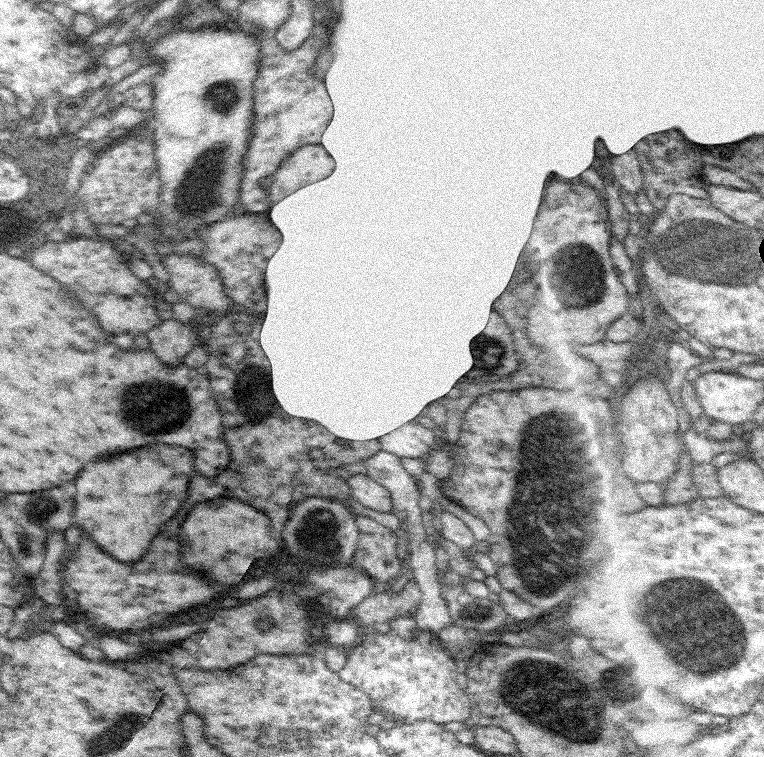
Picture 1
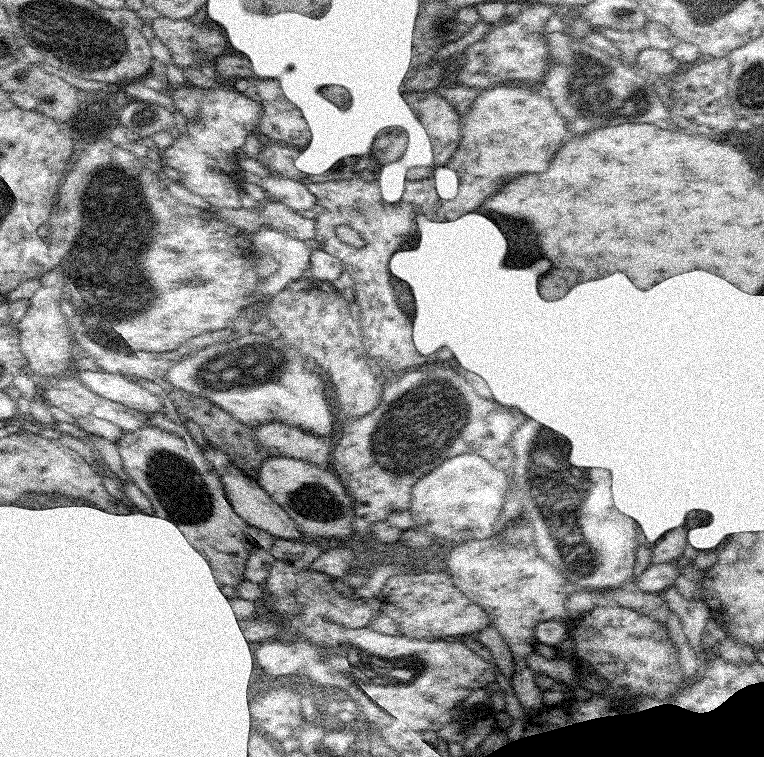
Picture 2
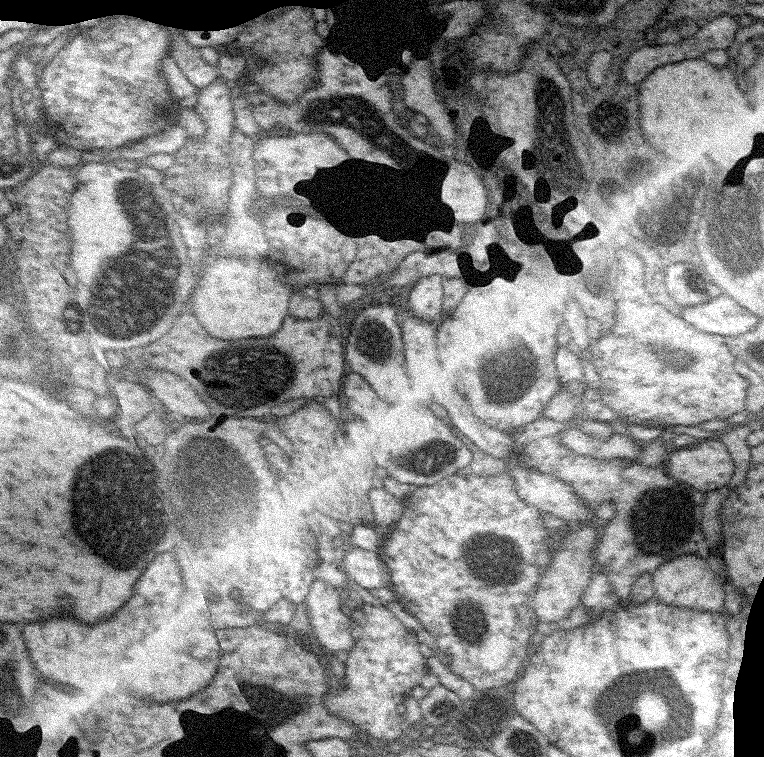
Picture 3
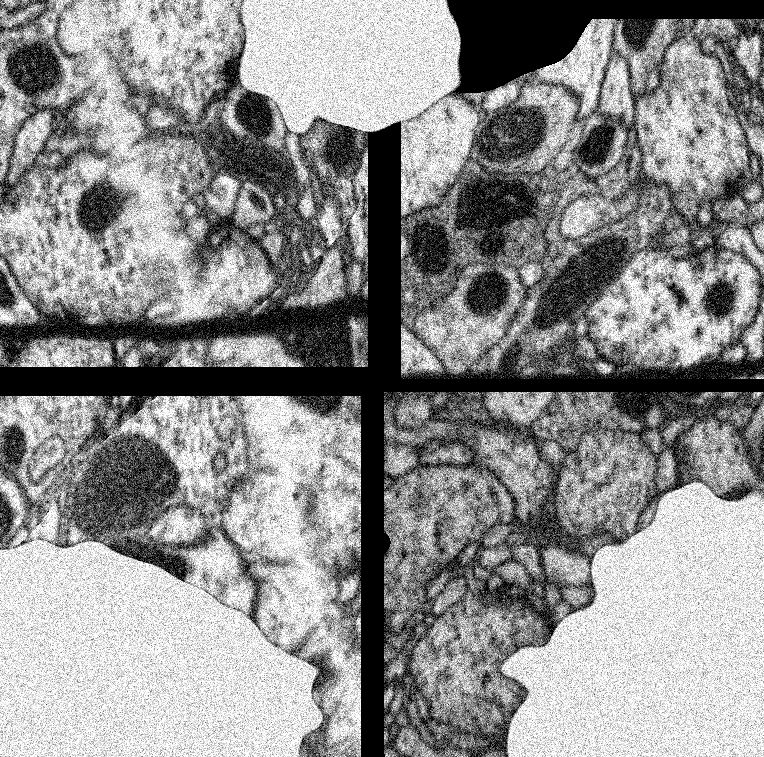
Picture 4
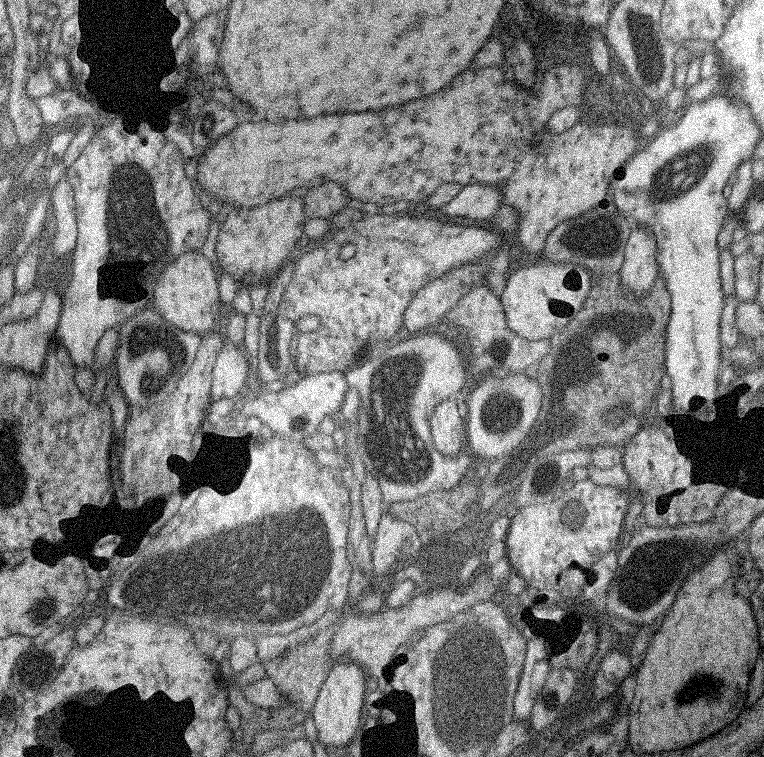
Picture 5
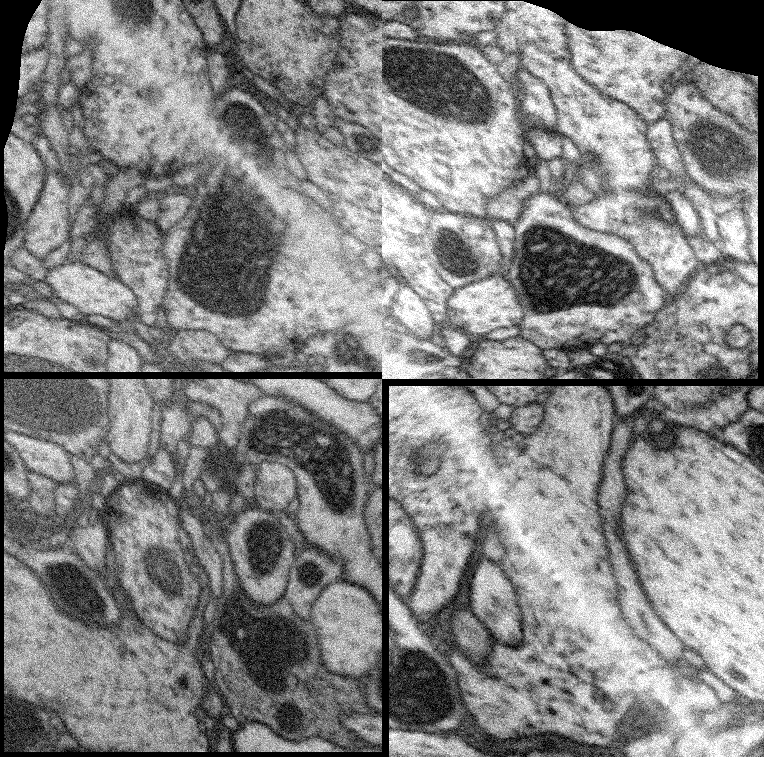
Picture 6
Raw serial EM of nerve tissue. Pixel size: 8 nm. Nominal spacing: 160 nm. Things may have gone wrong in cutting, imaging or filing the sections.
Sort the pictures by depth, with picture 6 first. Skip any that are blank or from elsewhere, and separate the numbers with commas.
6, 5, 1, 2, 3, 4

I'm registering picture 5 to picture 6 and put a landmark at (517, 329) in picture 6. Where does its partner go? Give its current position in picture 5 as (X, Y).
(205, 263)

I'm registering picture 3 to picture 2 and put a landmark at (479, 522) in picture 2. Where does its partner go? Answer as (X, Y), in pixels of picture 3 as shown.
(236, 260)

